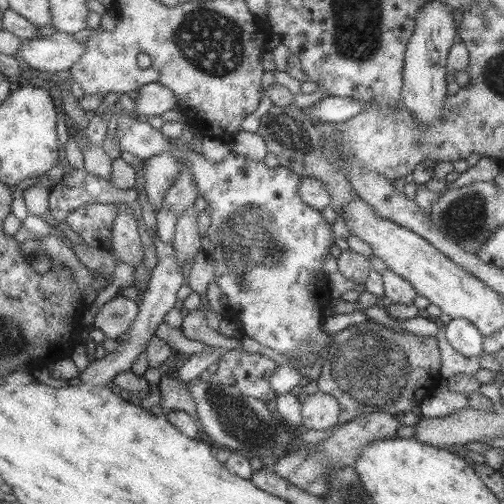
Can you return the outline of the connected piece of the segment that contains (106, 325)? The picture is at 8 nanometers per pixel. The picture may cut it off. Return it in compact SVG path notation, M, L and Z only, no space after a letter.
M114 297L98 309L92 327L104 333L105 338L119 338L133 324L138 311L136 301L127 297Z

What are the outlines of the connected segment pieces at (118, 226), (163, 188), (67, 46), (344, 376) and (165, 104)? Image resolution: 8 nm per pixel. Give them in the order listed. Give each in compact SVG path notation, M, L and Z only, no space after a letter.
M128 205L117 209L113 226L112 246L110 253L116 263L126 262L135 267L143 262L144 247L140 242L135 216L129 211Z
M161 152L145 159L143 165L146 196L152 210L157 213L163 208L162 199L168 194L179 173L177 160L172 153Z
M54 33L24 41L15 57L31 69L48 74L68 71L82 58L84 44L68 33Z
M365 319L352 328L334 334L317 386L320 391L331 394L339 402L339 418L343 424L374 412L384 412L397 417L398 414L409 413L414 406L420 406L426 396L440 388L440 382L444 379L440 372L441 360L441 350L436 337L418 336L407 331L396 332L385 325Z
M150 82L138 89L134 110L128 114L134 120L146 121L146 118L161 116L165 112L177 111L178 96L158 82Z

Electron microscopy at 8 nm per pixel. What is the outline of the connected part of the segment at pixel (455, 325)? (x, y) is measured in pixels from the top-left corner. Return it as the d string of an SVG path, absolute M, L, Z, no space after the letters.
M453 318L444 326L448 343L464 356L478 356L483 352L483 337L466 318Z

